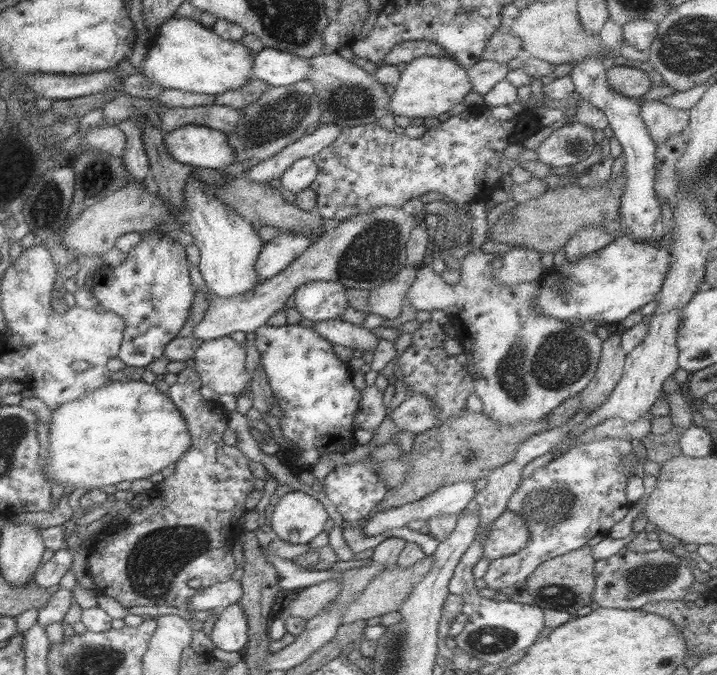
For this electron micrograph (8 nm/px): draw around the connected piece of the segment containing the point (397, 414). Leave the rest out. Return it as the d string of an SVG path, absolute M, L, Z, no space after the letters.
M417 394L408 396L391 413L391 419L400 430L422 433L436 427L436 418L440 407L428 395Z

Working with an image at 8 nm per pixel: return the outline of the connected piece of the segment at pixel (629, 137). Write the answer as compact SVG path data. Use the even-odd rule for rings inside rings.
M586 58L582 62L577 62L570 72L572 83L585 100L591 102L595 107L603 110L606 114L610 128L612 128L616 140L622 145L626 157L624 176L626 176L626 187L622 191L622 201L620 201L620 224L624 228L624 236L630 237L636 242L648 242L656 244L662 240L662 236L669 231L662 223L660 214L660 199L654 191L654 176L656 176L656 150L657 144L644 124L641 115L641 102L636 98L628 98L624 94L614 91L605 82L605 75L608 66L602 60L596 58Z

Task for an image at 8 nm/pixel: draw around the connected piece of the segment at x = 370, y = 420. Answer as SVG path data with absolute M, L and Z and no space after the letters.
M375 384L368 385L362 390L358 414L354 418L354 424L358 429L375 430L382 423L386 414L386 407L383 404L383 393Z

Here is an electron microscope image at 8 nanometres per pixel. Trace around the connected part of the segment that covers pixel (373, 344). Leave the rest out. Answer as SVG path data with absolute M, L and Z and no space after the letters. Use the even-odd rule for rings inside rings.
M344 319L315 321L314 330L332 344L340 344L355 350L357 354L376 351L380 338L362 325L354 325Z

